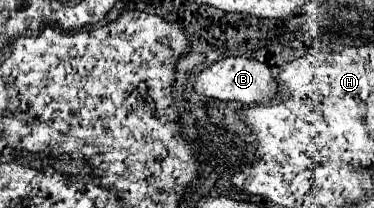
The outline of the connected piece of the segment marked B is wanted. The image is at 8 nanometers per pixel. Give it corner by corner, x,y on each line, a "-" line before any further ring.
228,57
228,59
222,59
222,61
214,63
210,69
200,73
200,77
196,79
196,87
194,89
198,93
214,97
214,99
238,101
238,103
244,103
244,105
268,103
276,95
280,95
280,85
272,77
270,67
260,63
260,61
256,61
256,59
246,59
246,57

